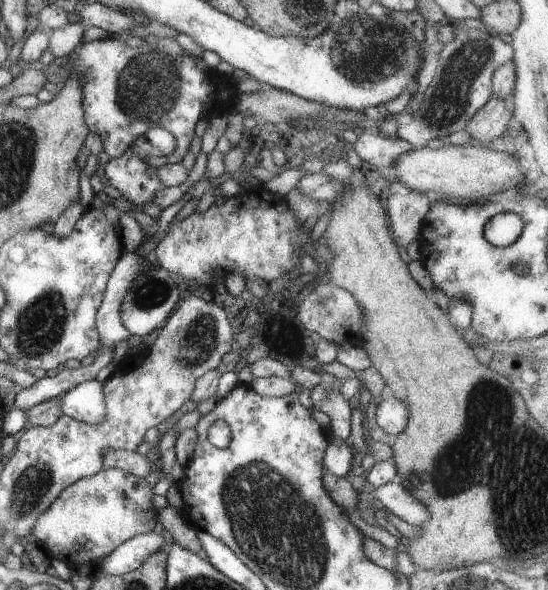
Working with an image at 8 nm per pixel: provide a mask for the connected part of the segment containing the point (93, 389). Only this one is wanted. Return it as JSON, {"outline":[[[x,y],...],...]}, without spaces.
{"outline":[[[90,380],[61,395],[62,414],[88,425],[100,425],[106,417],[103,384]]]}

